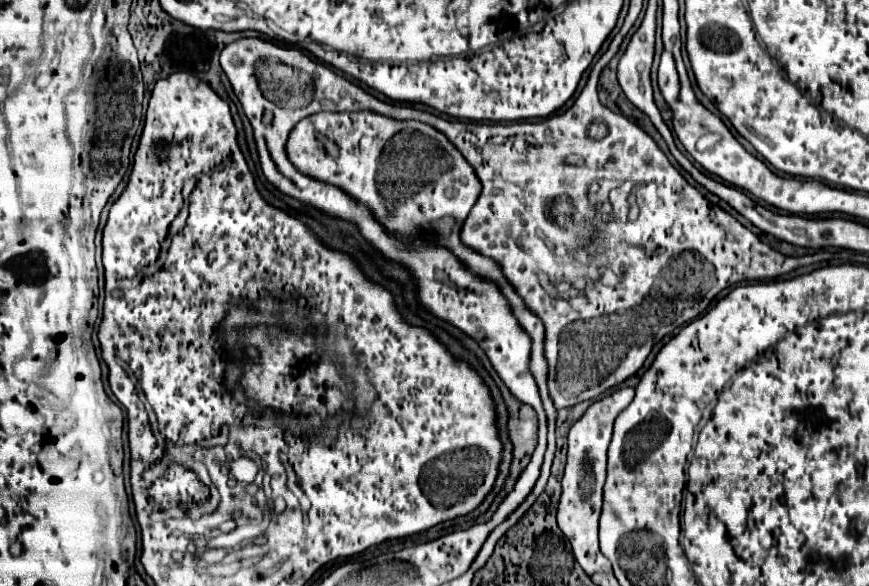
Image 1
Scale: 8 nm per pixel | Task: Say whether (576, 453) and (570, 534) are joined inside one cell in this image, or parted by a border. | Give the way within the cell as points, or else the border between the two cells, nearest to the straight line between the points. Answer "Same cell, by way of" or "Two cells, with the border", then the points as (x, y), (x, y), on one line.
Same cell, by way of (575, 501), (578, 514)

